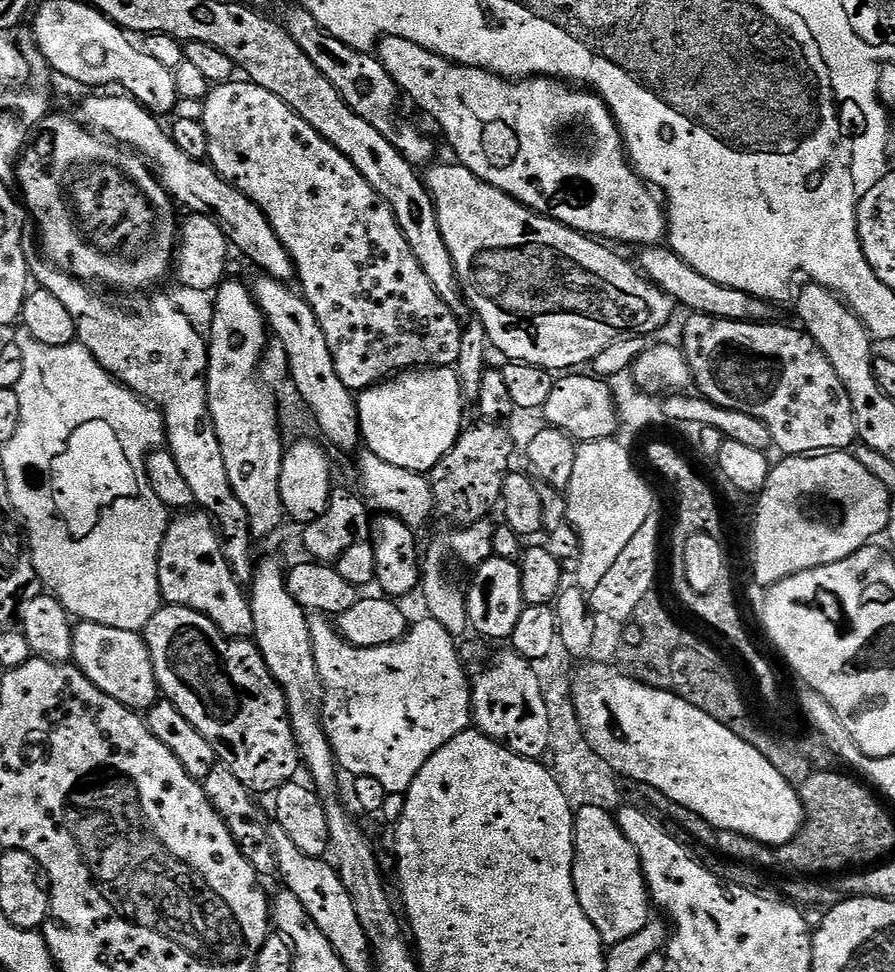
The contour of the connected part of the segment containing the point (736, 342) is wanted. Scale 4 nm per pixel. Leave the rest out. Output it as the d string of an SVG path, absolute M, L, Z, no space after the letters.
M695 314L687 318L682 351L692 371L695 391L700 391L710 403L760 420L777 450L784 452L780 454L785 457L811 456L853 447L857 434L850 394L846 394L838 374L834 374L830 358L822 354L818 342L814 342L807 332L777 322L734 322Z

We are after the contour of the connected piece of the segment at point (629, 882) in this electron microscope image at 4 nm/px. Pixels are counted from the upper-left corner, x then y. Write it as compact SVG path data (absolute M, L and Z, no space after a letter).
M586 806L575 813L574 831L576 853L572 877L586 918L594 922L594 930L598 930L601 940L608 946L630 938L630 934L638 934L650 919L648 884L644 881L638 854L626 834L622 834L615 815L607 808Z

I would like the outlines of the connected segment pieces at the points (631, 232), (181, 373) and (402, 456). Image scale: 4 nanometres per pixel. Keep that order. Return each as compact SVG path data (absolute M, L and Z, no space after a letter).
M386 36L378 45L378 57L384 64L385 70L392 76L401 93L406 94L425 112L428 116L436 119L438 127L444 131L448 144L457 161L469 168L470 171L480 179L482 184L489 184L498 190L502 190L510 198L517 200L519 204L525 204L533 212L542 216L548 216L559 224L564 224L575 232L583 232L584 235L593 238L603 238L605 241L621 240L624 244L636 244L635 246L656 246L666 236L666 208L658 199L657 193L646 183L644 177L639 176L636 169L632 167L628 153L624 147L624 138L620 135L620 127L616 125L616 117L608 109L604 99L596 95L595 91L585 90L580 86L573 86L571 83L549 78L547 76L534 76L531 78L508 79L496 75L494 72L487 72L481 68L471 68L465 64L455 64L452 60L442 58L422 46L418 42L410 42L406 38L397 36Z
M34 254L28 256L28 270L31 279L35 281L39 287L45 288L50 294L54 294L54 298L58 298L58 302L62 302L62 306L66 306L66 311L70 313L70 318L74 318L76 340L79 344L86 350L90 350L93 358L105 368L109 376L111 376L117 384L123 384L124 387L133 392L135 396L139 396L140 399L152 405L152 407L159 412L160 417L164 419L166 448L167 451L171 452L174 462L178 462L178 472L182 474L182 478L189 484L190 491L193 492L194 498L196 499L196 504L215 520L220 538L224 541L224 556L228 560L228 565L232 568L232 573L235 574L241 585L251 585L254 575L254 559L252 560L252 556L248 551L252 548L254 537L250 530L246 506L242 506L242 502L238 502L238 494L234 494L234 486L230 486L230 474L226 474L226 462L222 458L222 446L218 442L218 434L214 430L214 422L208 409L208 345L202 332L200 336L199 330L192 325L191 318L168 296L144 296L148 294L136 294L133 295L136 296L133 300L111 300L110 297L103 296L103 294L100 293L103 291L97 290L91 283L80 280L76 276L72 276L69 272L62 271L62 269L56 264L53 264L51 260L41 258L39 255L37 256L38 257L34 256Z
M430 367L399 373L359 393L356 409L363 447L371 455L382 458L382 462L390 462L390 466L421 474L431 473L465 427L464 407L466 401L455 367Z

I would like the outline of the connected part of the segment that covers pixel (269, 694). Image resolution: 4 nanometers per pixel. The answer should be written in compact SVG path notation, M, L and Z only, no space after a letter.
M177 604L161 606L142 635L150 650L161 693L214 746L219 763L230 766L254 794L274 794L284 784L297 779L296 771L301 771L302 761L292 733L292 720L288 717L288 699L251 639L228 636L206 614Z

